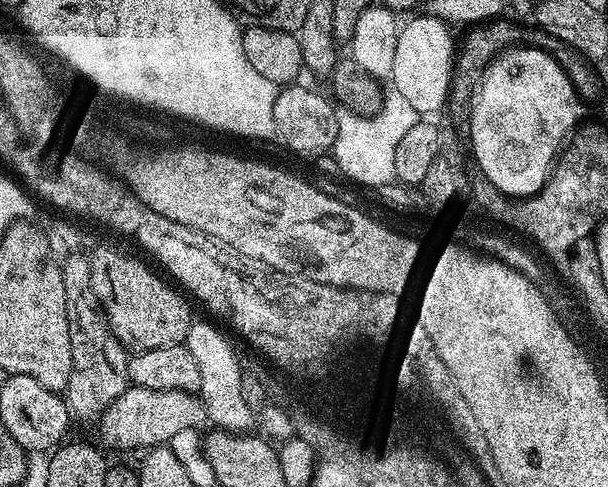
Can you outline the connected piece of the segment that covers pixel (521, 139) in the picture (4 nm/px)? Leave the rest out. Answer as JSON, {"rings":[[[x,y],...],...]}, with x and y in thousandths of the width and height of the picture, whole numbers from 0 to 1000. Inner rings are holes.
{"rings":[[[850,94],[822,109],[776,199],[771,290],[785,329],[783,343],[834,405],[880,400],[900,378],[931,283],[947,261],[952,205],[951,183],[908,109],[872,94]]]}

